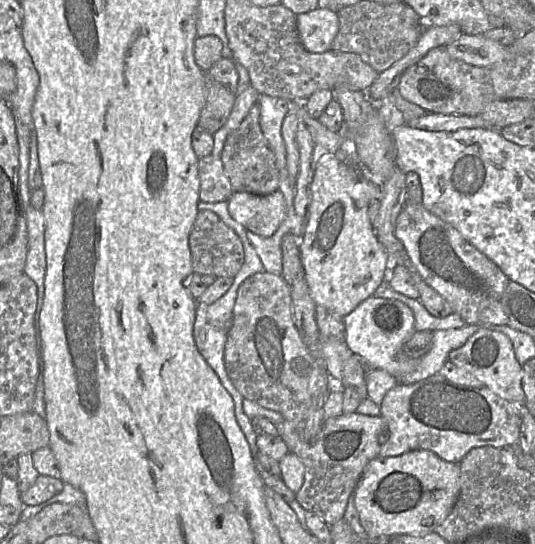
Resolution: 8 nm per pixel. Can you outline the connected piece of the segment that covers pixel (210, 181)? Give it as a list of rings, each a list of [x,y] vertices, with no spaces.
[[[207,155],[198,161],[200,200],[208,203],[228,201],[234,190],[220,157]]]

